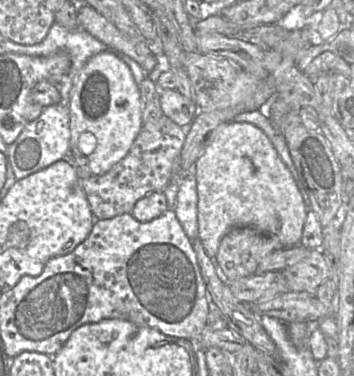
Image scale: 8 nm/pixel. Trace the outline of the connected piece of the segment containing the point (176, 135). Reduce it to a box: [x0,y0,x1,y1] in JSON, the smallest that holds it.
[65,115,187,220]

